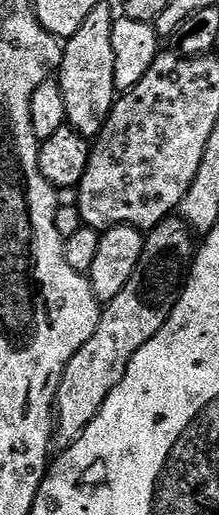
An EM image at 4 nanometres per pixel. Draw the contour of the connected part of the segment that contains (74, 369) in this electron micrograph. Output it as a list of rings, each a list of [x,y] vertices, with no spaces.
[[[178,216],[159,222],[144,237],[141,260],[133,276],[129,276],[129,284],[125,284],[125,288],[121,288],[121,292],[102,307],[97,332],[77,348],[77,356],[69,360],[61,376],[53,415],[53,442],[56,447],[66,448],[77,441],[97,412],[101,412],[101,404],[105,404],[109,392],[121,384],[121,376],[125,376],[129,360],[133,360],[133,356],[137,356],[137,352],[141,352],[157,332],[161,332],[165,320],[169,320],[177,300],[183,295],[183,285],[187,283],[187,275],[197,253],[194,240],[187,223]]]

